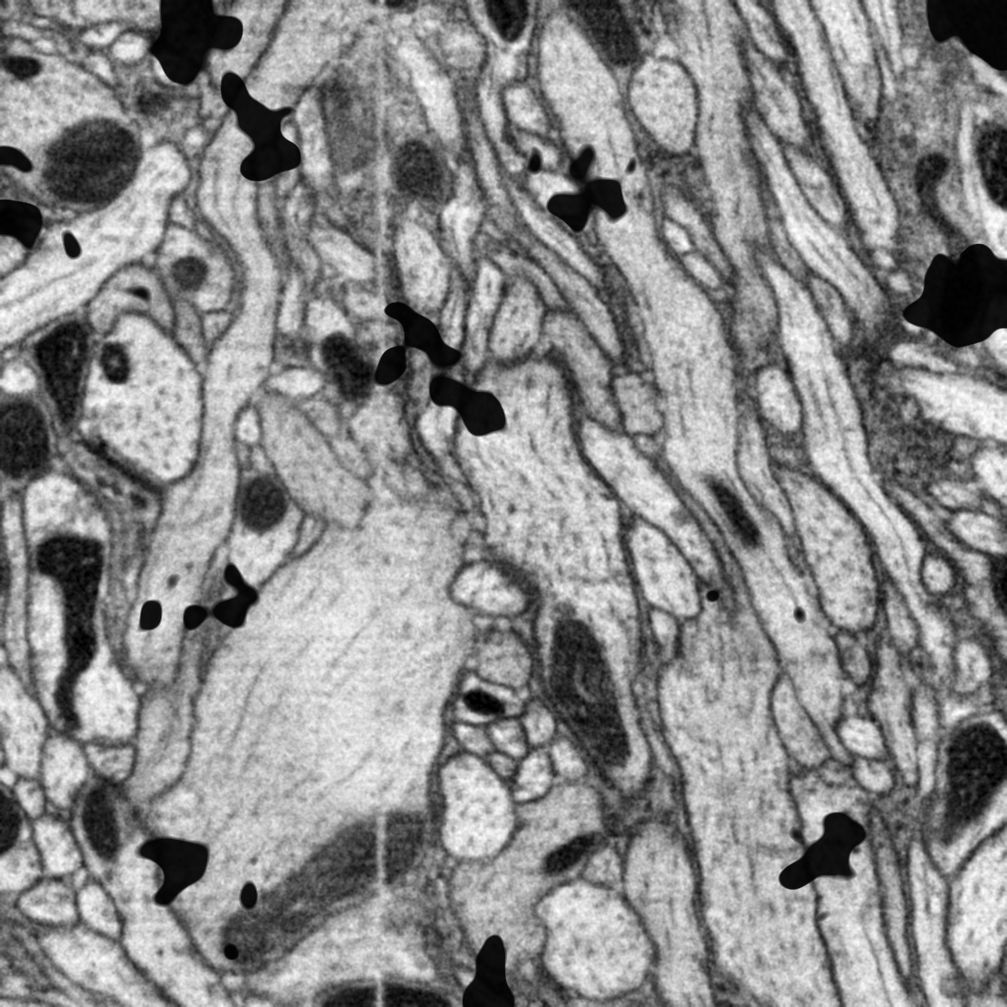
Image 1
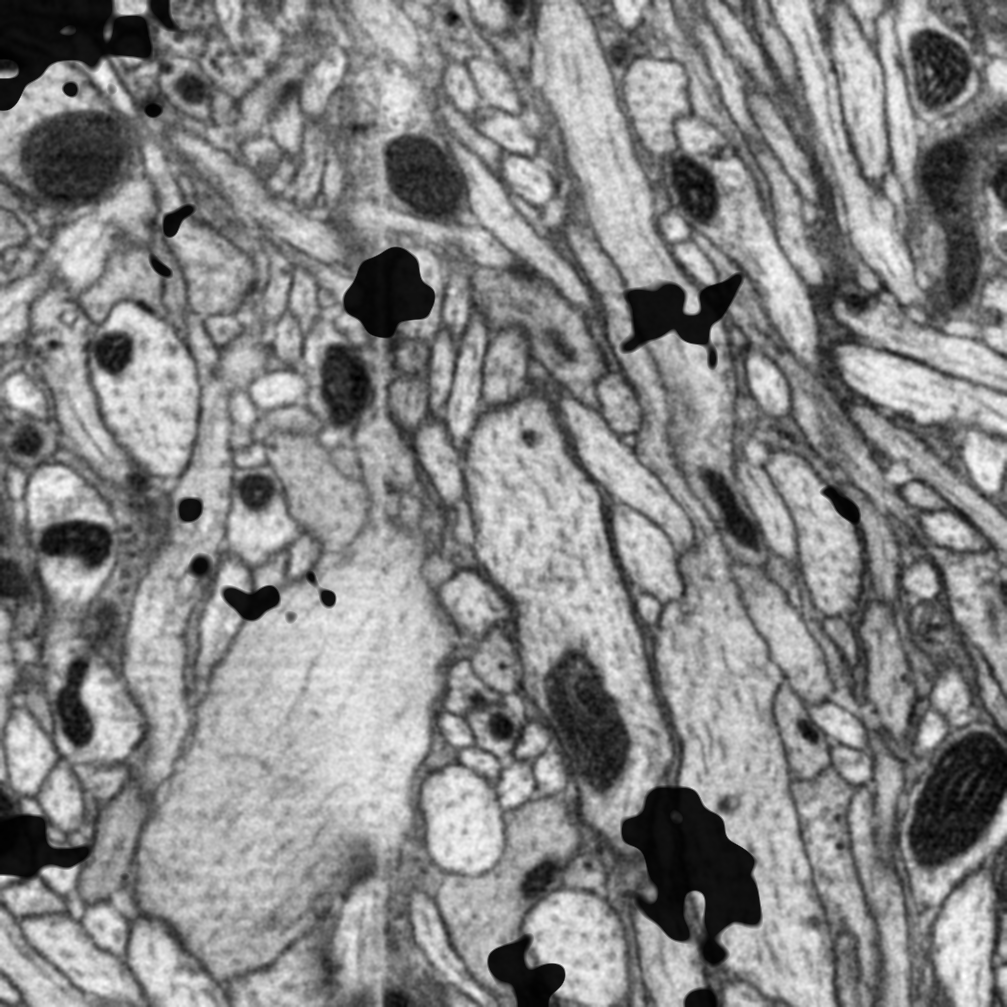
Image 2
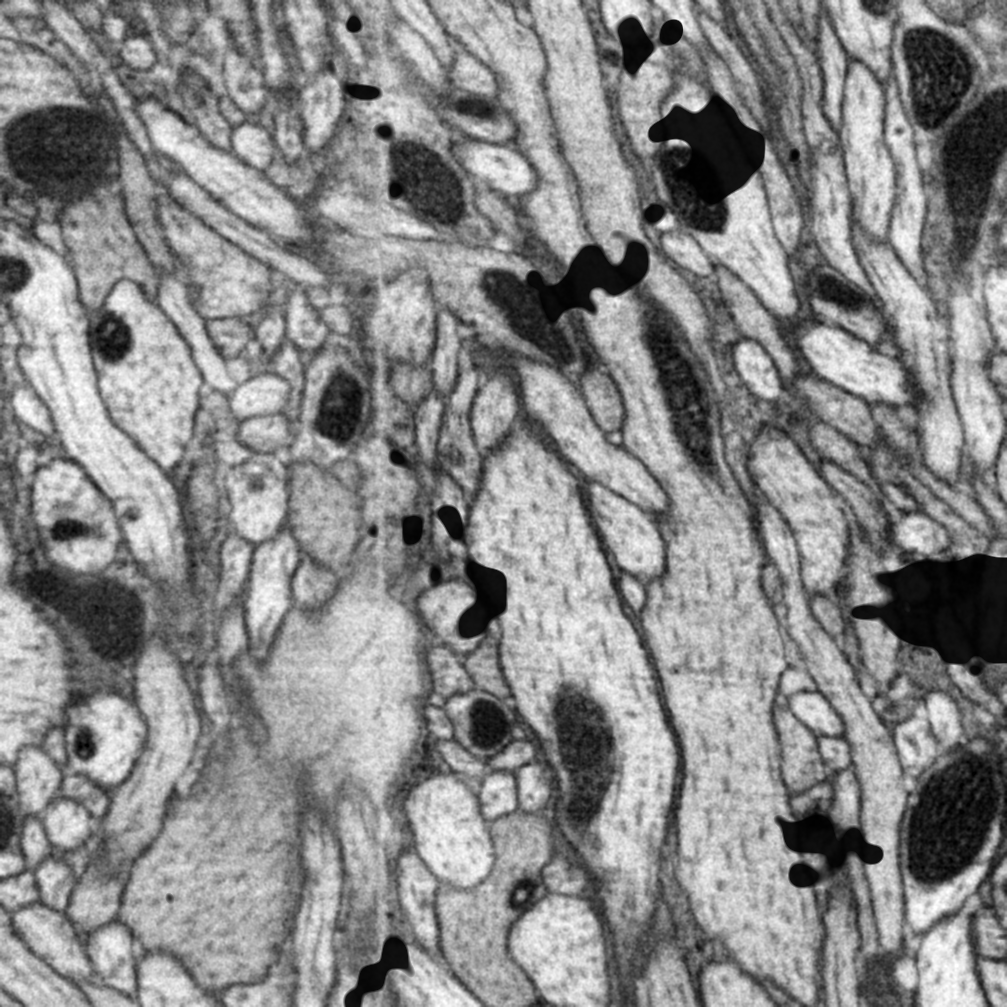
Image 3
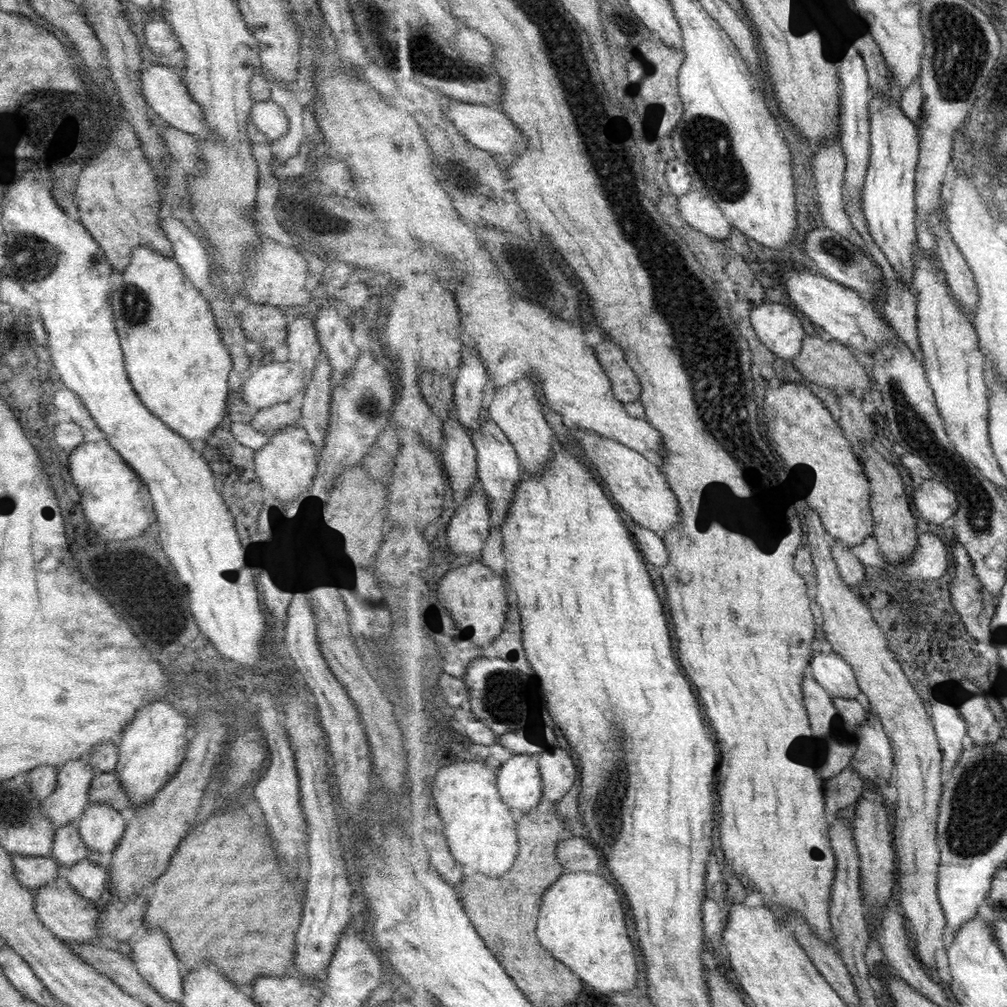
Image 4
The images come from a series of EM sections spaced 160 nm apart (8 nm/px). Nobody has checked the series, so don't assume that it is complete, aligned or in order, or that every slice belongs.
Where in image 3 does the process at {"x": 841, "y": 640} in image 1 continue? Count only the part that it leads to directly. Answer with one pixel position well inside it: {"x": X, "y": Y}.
{"x": 778, "y": 467}

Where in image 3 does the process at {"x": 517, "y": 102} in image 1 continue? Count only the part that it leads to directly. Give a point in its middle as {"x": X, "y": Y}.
{"x": 469, "y": 73}

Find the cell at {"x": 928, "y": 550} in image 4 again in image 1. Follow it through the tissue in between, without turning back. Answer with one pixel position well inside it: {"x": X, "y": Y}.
{"x": 940, "y": 574}

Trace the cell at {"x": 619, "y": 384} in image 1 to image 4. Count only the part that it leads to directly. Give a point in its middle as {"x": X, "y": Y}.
{"x": 626, "y": 382}

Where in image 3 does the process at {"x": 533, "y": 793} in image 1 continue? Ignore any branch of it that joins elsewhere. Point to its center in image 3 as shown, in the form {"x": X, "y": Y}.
{"x": 499, "y": 797}

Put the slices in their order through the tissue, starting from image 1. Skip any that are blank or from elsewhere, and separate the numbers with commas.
1, 2, 3, 4

